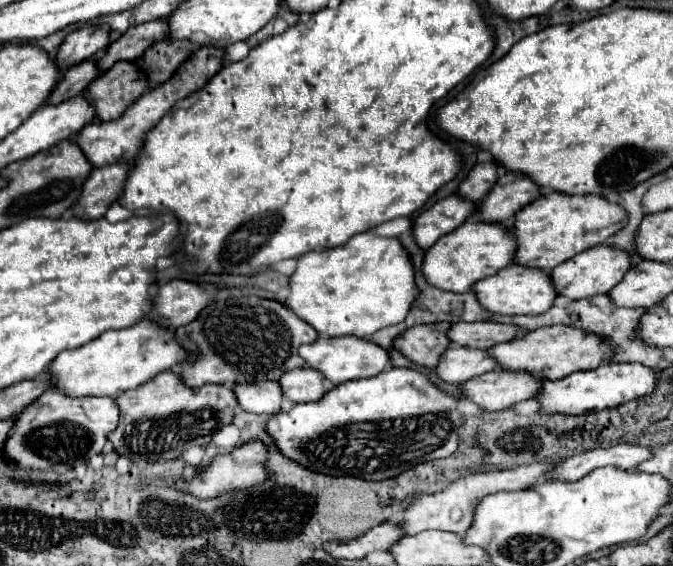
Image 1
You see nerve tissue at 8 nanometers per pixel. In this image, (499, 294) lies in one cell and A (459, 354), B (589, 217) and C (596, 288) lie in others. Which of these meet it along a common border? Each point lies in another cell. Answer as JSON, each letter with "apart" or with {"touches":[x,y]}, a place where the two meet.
{"A":"apart","B":{"touches":[530,268]},"C":{"touches":[552,285]}}

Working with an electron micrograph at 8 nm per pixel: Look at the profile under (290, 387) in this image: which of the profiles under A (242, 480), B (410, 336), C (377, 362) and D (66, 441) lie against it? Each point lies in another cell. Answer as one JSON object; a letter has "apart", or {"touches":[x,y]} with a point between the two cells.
{"A":"apart","B":"apart","C":{"touches":[317,373]},"D":"apart"}

